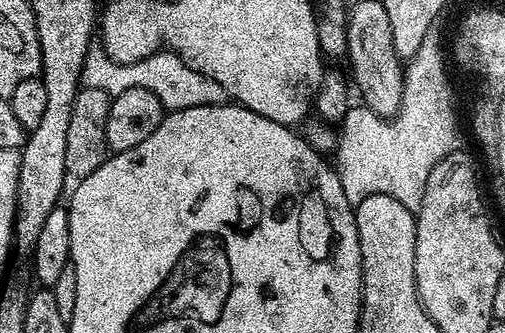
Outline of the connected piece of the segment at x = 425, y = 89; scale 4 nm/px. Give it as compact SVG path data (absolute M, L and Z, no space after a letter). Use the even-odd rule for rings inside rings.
M431 31L428 35L424 35L424 43L420 43L420 51L416 51L416 55L409 58L408 64L405 66L402 82L404 83L404 95L400 103L400 111L395 117L381 117L365 107L357 107L358 109L354 107L349 110L346 118L340 124L340 132L336 137L336 154L338 153L336 168L340 179L340 187L344 187L344 195L348 195L348 203L352 206L368 199L368 195L392 195L392 199L400 199L400 203L404 203L404 207L417 211L424 199L424 187L430 185L428 175L432 175L432 167L436 167L436 163L440 163L440 159L444 159L449 153L453 153L459 148L458 113L454 110L454 93L450 90L450 77L446 74L446 61L442 58L442 39L437 33Z

